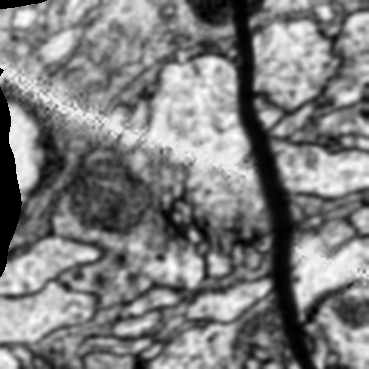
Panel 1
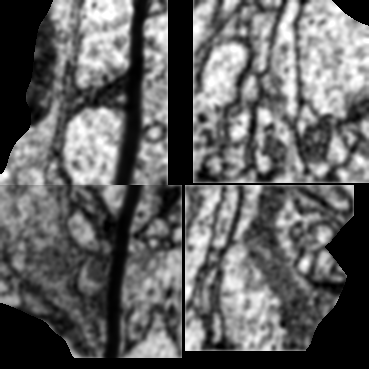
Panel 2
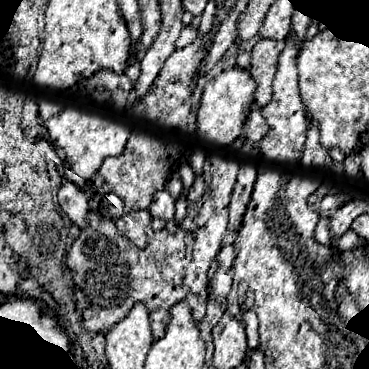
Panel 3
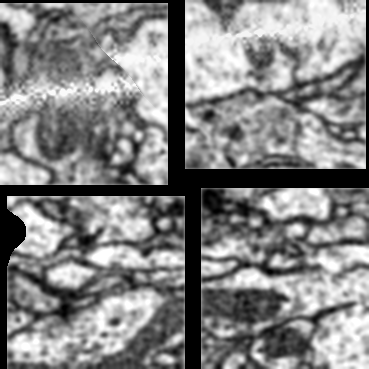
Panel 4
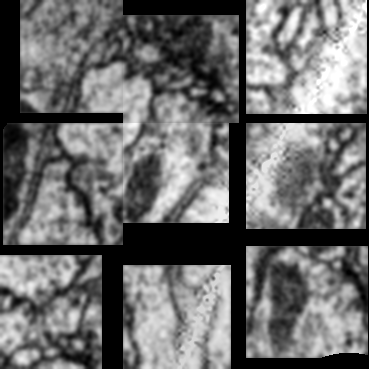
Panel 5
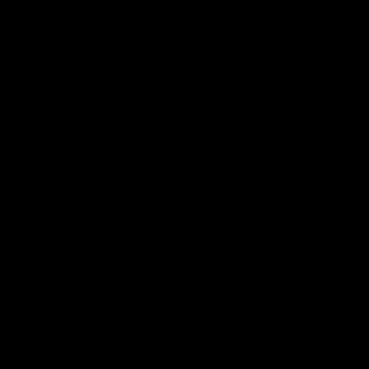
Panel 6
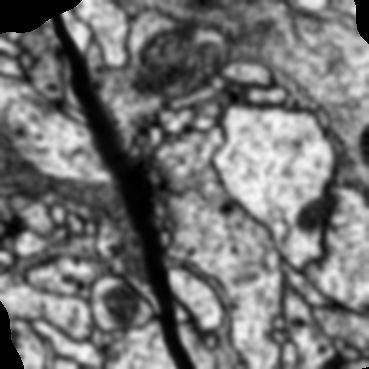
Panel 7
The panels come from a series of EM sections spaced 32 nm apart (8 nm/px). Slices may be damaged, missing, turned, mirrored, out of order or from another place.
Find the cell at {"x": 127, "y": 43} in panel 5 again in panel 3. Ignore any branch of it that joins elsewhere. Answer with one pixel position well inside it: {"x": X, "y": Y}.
{"x": 73, "y": 202}

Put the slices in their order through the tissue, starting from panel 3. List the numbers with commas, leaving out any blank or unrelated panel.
3, 2, 4, 7, 1, 5

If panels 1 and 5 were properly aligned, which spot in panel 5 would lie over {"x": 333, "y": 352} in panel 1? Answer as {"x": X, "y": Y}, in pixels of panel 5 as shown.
{"x": 327, "y": 267}

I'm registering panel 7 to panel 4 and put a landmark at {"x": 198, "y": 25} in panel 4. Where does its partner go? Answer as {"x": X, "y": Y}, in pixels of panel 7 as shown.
{"x": 315, "y": 164}

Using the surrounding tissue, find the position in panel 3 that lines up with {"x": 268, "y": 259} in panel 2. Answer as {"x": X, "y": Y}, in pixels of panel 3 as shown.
{"x": 284, "y": 233}

